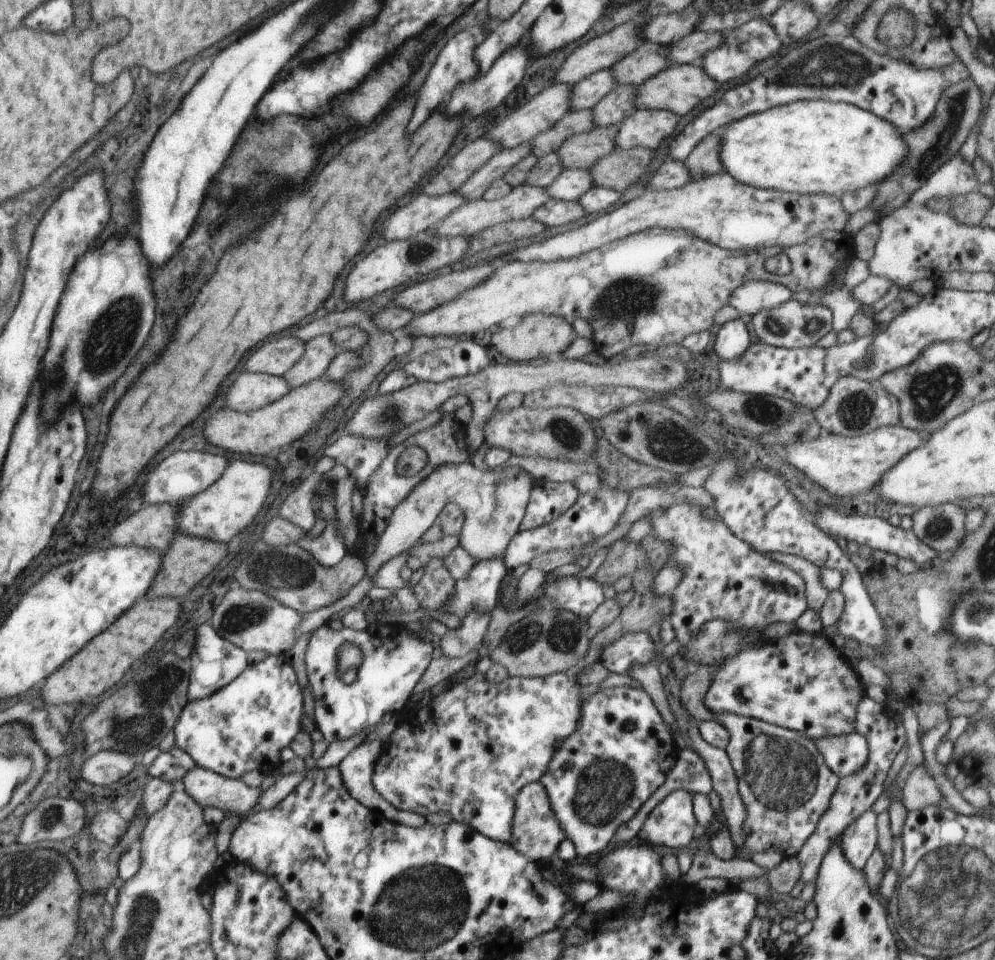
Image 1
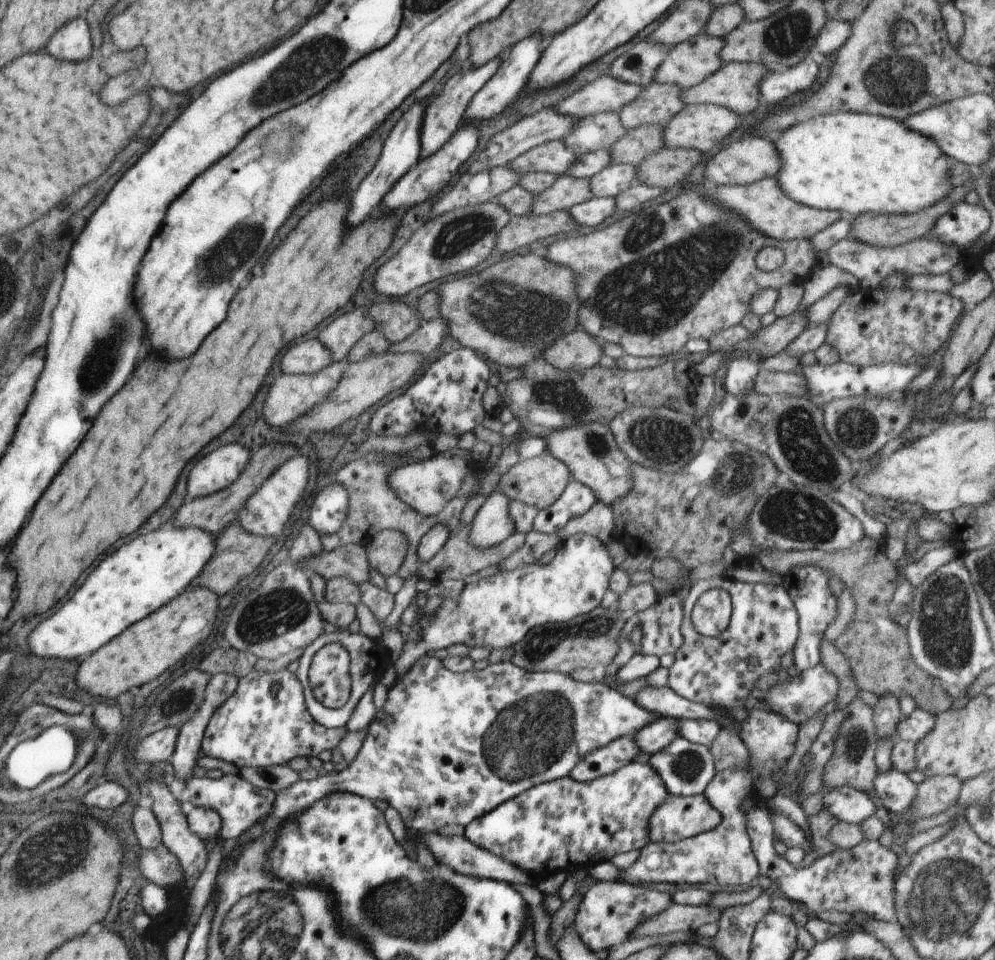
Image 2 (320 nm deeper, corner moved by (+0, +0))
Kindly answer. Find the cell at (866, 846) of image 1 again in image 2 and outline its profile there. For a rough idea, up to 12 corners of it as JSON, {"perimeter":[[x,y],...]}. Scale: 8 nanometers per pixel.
{"perimeter":[[751,794],[747,831],[759,871],[813,916],[837,910],[897,921],[898,859],[878,840],[799,868],[774,849]]}

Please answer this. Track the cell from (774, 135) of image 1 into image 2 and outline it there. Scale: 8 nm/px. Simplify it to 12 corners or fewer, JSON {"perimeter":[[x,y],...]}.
{"perimeter":[[892,117],[787,128],[776,178],[812,208],[909,215],[950,157]]}

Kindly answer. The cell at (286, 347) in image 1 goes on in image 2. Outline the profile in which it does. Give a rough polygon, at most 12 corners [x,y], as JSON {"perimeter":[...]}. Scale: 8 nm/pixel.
{"perimeter":[[318,338],[294,344],[282,372],[319,373],[333,354]]}

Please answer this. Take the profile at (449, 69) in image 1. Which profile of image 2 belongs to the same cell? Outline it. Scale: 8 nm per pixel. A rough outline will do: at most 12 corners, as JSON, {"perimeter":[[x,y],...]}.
{"perimeter":[[424,104],[392,128],[350,200],[354,228],[419,161]]}

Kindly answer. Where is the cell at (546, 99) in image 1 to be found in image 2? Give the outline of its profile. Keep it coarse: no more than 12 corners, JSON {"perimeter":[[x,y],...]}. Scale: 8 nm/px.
{"perimeter":[[608,74],[552,109],[579,119],[618,113],[646,87]]}

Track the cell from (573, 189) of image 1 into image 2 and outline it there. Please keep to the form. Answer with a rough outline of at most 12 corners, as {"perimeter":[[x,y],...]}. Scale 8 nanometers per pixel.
{"perimeter":[[614,163],[590,178],[594,197],[617,197],[638,180]]}

